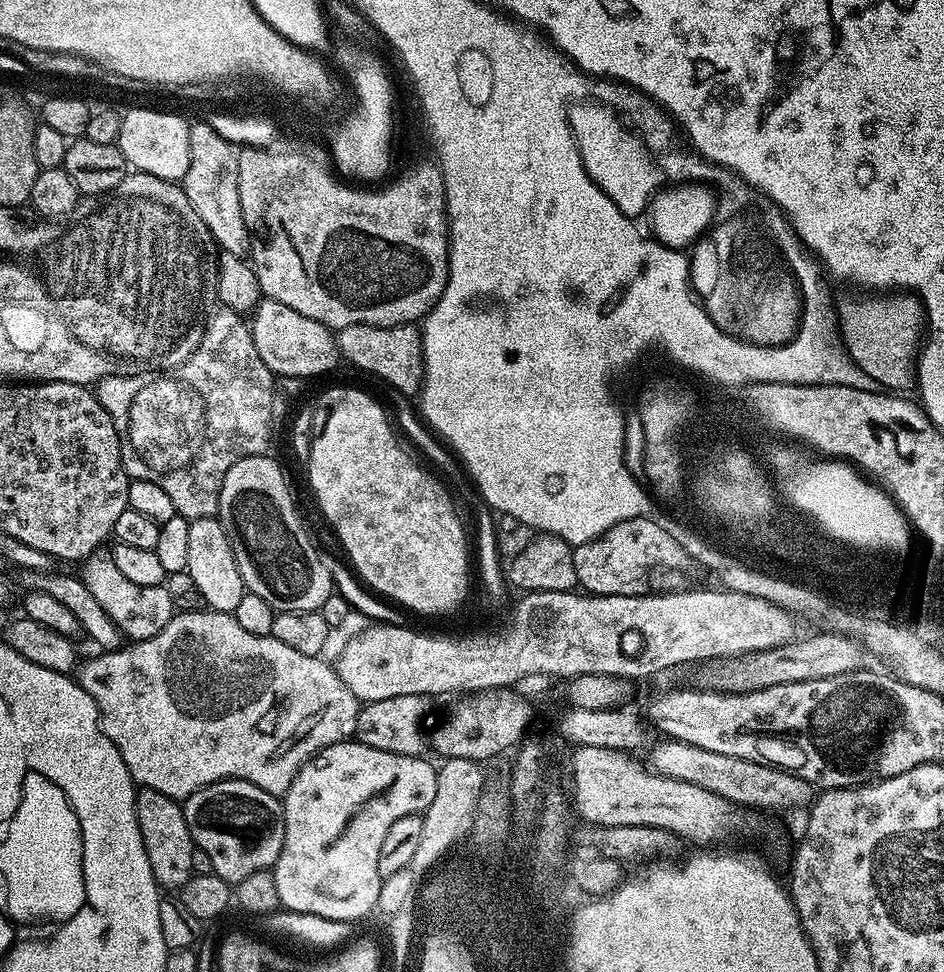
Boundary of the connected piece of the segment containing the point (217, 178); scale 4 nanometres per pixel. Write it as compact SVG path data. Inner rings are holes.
M207 122L193 123L190 127L190 166L186 169L182 187L194 214L198 214L208 227L215 247L220 252L247 257L248 231L238 198L238 152Z

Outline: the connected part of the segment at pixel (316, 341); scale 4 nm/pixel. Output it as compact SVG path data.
M261 299L251 313L250 327L258 358L262 358L277 377L320 376L338 361L333 329L314 322L314 318L306 318L306 314L298 314L298 310L290 310L290 306L282 306L277 300Z

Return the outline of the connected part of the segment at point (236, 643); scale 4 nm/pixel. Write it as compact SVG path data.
M177 611L172 620L166 622L166 626L158 630L158 634L154 634L154 638L128 642L121 647L104 650L96 655L100 656L86 661L85 664L83 661L79 665L78 682L86 690L86 694L94 698L100 711L100 725L104 727L106 738L110 738L110 742L118 746L118 754L122 754L122 762L126 762L133 781L140 788L158 790L158 794L166 794L171 800L181 802L187 800L190 794L219 780L245 780L266 790L274 797L283 797L290 782L294 782L298 770L311 756L315 756L323 748L328 748L332 744L347 741L355 733L356 719L362 707L362 701L353 694L350 686L346 686L346 682L342 682L342 678L329 661L327 664L320 656L298 654L298 650L293 650L283 642L278 642L278 638L272 635L250 634L247 630L242 630L242 626L238 626L235 615L230 612Z

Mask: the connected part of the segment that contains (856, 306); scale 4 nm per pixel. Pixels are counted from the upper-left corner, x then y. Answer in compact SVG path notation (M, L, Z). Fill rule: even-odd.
M908 292L869 296L872 297L846 302L838 308L838 330L842 332L845 351L879 387L892 392L912 390L915 385L915 361L926 322L923 304L918 296Z

